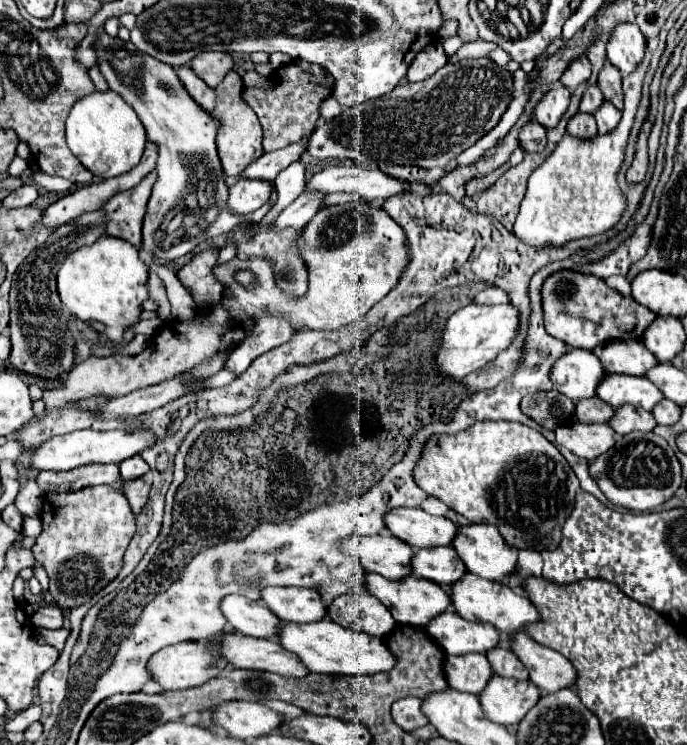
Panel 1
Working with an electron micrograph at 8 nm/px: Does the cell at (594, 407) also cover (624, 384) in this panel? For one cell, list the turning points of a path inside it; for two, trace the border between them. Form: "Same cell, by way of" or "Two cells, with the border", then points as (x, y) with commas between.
Two cells, with the border (595, 396), (600, 397), (602, 401), (605, 401), (607, 404), (610, 404), (615, 410)

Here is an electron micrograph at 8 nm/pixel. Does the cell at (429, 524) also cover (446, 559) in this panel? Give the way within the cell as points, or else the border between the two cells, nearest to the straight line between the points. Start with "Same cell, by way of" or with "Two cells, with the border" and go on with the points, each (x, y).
Two cells, with the border (414, 549), (437, 548), (437, 546), (451, 545)

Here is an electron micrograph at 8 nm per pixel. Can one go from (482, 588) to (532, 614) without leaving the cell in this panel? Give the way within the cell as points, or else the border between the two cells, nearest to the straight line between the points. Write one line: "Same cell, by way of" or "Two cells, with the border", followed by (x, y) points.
Same cell, by way of (503, 605)

